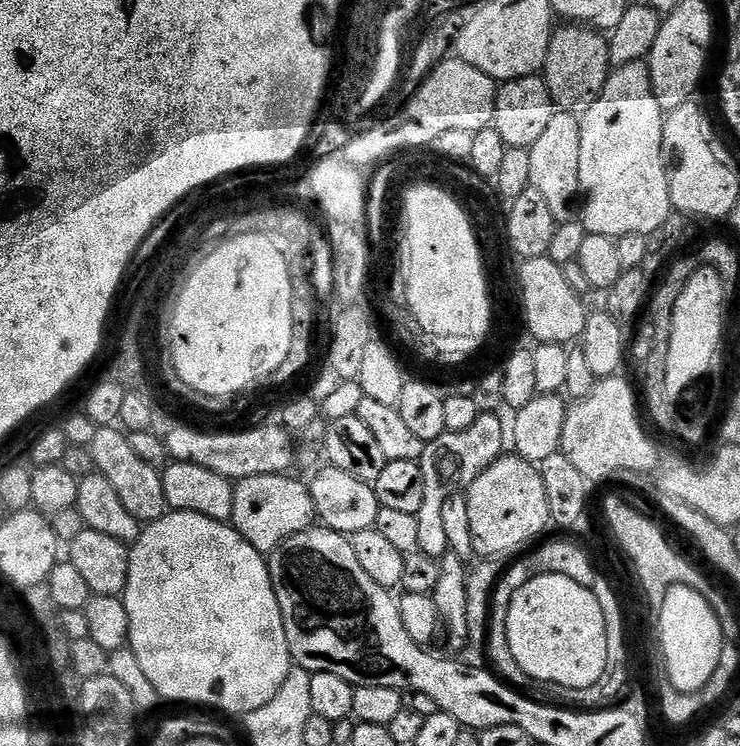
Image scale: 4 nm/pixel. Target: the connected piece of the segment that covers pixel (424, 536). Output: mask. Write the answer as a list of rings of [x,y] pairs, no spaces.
[[[477,415],[470,426],[457,432],[443,432],[438,438],[425,444],[419,460],[422,470],[424,496],[422,510],[418,510],[418,551],[441,561],[449,555],[446,530],[442,523],[442,506],[446,498],[467,493],[469,486],[496,461],[506,448],[506,424],[496,416]]]

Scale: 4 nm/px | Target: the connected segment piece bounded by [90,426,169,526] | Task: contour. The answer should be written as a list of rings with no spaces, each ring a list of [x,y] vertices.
[[[119,427],[97,428],[90,452],[91,467],[101,472],[106,482],[110,482],[110,486],[114,486],[118,498],[122,498],[122,506],[126,506],[126,510],[130,510],[130,514],[134,514],[134,518],[140,521],[141,525],[150,525],[166,515],[169,507],[166,502],[166,490],[162,490],[161,469],[150,466],[150,462],[142,462],[134,446],[130,446],[128,436]]]

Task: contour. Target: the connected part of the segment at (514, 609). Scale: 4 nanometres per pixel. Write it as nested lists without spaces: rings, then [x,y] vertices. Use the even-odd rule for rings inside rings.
[[[546,574],[526,582],[510,602],[504,623],[514,662],[534,682],[561,688],[589,688],[606,674],[608,631],[602,606],[589,588],[562,574]]]

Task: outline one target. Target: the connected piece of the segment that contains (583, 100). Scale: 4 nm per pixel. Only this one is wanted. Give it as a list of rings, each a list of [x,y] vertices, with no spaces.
[[[584,26],[560,27],[553,31],[542,75],[557,109],[579,118],[586,110],[590,110],[590,106],[594,106],[608,81],[608,41],[599,31]]]

